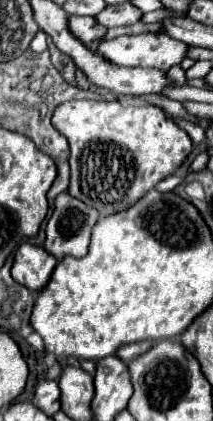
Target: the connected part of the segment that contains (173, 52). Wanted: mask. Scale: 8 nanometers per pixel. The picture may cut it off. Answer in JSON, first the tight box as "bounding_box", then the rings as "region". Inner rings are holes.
{"bounding_box":[97,35,187,71],"region":[[[131,35],[103,41],[97,49],[97,55],[105,61],[119,67],[153,67],[167,71],[171,65],[183,61],[187,45],[171,39],[169,35]]]}

